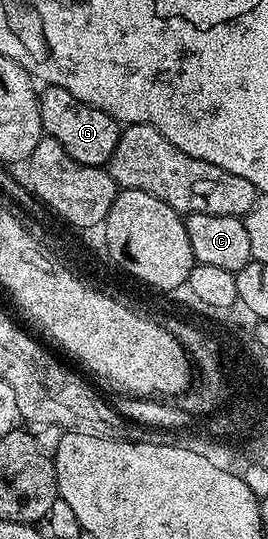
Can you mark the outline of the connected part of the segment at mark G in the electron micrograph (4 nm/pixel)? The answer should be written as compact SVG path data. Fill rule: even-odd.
M45 85L40 90L39 115L44 136L55 139L71 159L84 165L108 166L122 131L114 117L75 99L71 91L63 91L63 87L58 85Z

